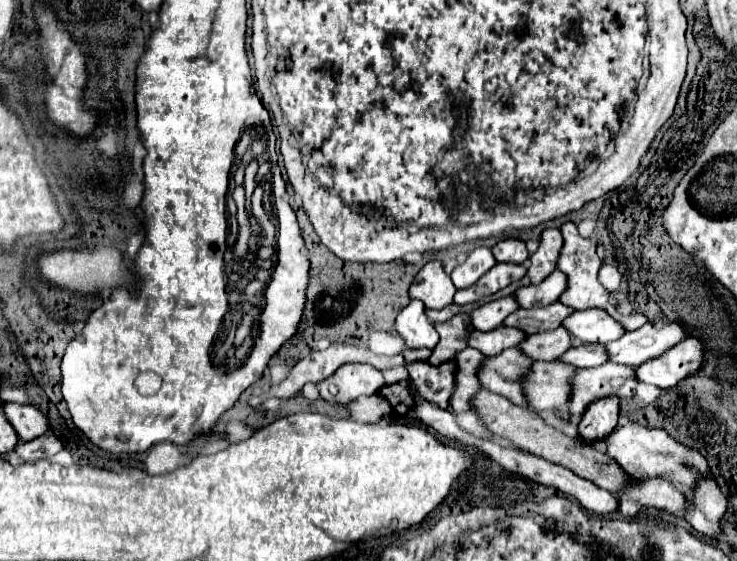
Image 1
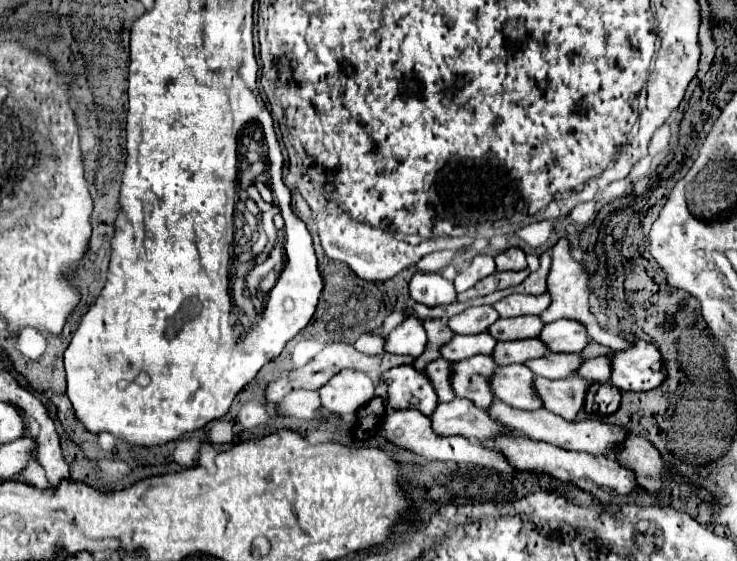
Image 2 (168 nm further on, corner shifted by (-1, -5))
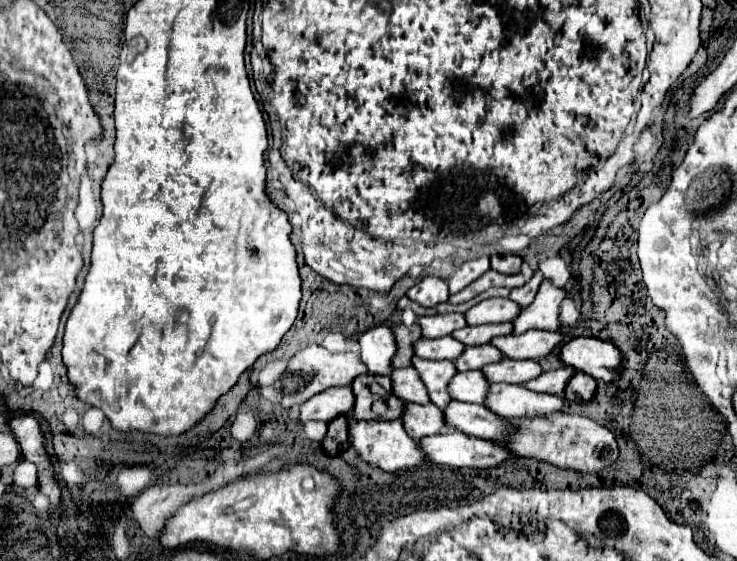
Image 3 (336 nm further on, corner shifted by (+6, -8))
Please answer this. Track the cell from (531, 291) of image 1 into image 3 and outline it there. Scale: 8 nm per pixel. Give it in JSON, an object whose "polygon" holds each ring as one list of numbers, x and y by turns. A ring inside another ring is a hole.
{"polygon":[[488,298,482,300,480,304,472,306,464,318,468,326,478,326,478,324,498,324,498,322,510,322,518,314,518,306,512,300,506,298]]}

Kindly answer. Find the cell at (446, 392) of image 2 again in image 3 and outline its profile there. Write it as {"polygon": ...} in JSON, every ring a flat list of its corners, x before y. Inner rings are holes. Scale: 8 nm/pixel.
{"polygon":[[412,368,392,370,388,374,392,382,392,394,400,400,414,402,414,404,426,404,430,398,426,396,426,388,422,388,422,380,418,380,418,374]]}

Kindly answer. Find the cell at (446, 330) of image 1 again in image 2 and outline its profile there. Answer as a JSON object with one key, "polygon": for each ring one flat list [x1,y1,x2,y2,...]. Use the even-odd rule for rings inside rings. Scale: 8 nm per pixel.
{"polygon":[[429,319,429,321,423,321,423,327,427,331,427,337,429,337,429,345,425,349,425,353,421,357,417,357,417,361,413,363,415,369,425,369,427,363,435,361,441,357,441,347,445,343,449,343,455,335,455,331,449,329,447,323,443,323,441,319]]}

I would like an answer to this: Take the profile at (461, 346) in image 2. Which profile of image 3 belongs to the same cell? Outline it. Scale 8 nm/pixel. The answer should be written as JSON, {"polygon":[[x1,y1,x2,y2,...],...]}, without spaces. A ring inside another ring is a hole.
{"polygon":[[442,336,434,340,420,338,418,342,414,342,414,354,426,360,456,360,462,350,464,346,458,344,458,340,454,340,452,336]]}

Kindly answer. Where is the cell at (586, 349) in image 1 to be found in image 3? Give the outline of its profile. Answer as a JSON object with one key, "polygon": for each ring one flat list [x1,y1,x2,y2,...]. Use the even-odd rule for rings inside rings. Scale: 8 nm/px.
{"polygon":[[500,360,494,364,486,364,482,374,490,384,506,382,506,384,524,384,534,376,542,374,542,368,536,360]]}

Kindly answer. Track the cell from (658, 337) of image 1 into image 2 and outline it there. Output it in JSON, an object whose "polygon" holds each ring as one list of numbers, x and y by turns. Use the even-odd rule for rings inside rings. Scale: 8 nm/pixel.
{"polygon":[[613,351,599,355,595,359,587,359,577,373,585,379,593,379,599,383,611,383,611,371,613,371,611,361,613,361]]}

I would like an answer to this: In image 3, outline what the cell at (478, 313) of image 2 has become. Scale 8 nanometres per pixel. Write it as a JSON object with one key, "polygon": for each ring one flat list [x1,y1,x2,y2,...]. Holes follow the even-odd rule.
{"polygon":[[436,314,436,316,422,316,418,318,424,338,442,338,450,332,466,326,464,314]]}

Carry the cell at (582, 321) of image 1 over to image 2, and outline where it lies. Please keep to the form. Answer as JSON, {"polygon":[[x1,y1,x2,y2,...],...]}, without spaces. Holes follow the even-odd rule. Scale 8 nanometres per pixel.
{"polygon":[[561,319,545,325,541,341,545,341,553,353,581,353,589,343,589,333,579,321]]}

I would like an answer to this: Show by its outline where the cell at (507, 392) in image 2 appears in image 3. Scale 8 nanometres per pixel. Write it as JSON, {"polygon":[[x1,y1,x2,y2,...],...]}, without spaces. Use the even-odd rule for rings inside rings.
{"polygon":[[470,370,470,372,460,372,452,376,448,384,448,396,450,400,458,402,470,402,470,404,482,404,482,396,486,396,486,378,480,374,480,370]]}

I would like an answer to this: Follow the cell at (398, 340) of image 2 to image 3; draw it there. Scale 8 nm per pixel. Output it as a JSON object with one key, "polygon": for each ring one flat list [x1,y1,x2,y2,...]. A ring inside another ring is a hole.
{"polygon":[[380,324,370,330,366,330,360,338,360,360,366,364,368,376,380,376,382,372,390,372,390,360,396,352,394,334,390,332,390,326]]}

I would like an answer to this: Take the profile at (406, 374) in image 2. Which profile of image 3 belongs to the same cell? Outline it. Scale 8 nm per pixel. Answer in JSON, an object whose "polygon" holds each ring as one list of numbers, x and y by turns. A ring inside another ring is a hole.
{"polygon":[[358,376,350,384,354,392,354,408,350,412,352,420,394,420,402,416,402,400,390,392,390,380,386,376],[382,398,388,404,384,414,372,410,372,402]]}

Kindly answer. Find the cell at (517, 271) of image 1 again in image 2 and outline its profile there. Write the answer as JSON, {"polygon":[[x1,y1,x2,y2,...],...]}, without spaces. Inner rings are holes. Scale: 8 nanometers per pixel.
{"polygon":[[529,269,525,271,505,271,505,273,499,273,495,271,493,275,485,277,485,281,479,281,471,291,465,291,461,295,457,295,457,301,469,301,473,297,481,297,481,295,489,295,497,289,507,289,507,287,515,287,519,283,523,283,527,277,529,277]]}

